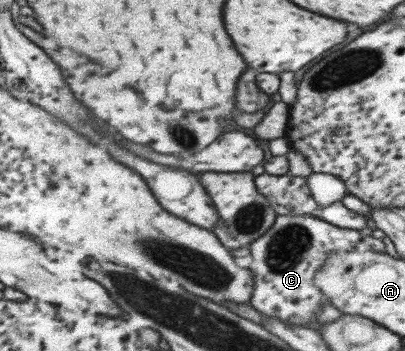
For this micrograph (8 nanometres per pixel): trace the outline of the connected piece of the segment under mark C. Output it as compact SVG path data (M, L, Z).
M308 214L278 215L272 226L256 240L250 241L250 244L246 247L249 249L250 258L252 258L248 269L252 271L252 279L254 279L253 294L249 298L250 306L253 306L254 310L263 316L278 318L280 322L288 322L288 324L300 327L308 326L308 324L315 322L316 316L322 310L322 306L330 304L328 297L312 281L312 276L322 268L322 264L328 258L328 254L338 250L359 252L366 252L368 250L368 252L386 254L386 248L384 248L382 239L374 238L371 235L362 235L359 233L359 230L334 226Z

